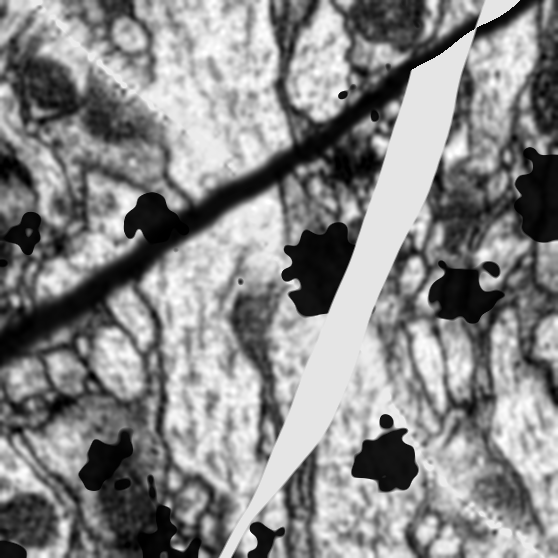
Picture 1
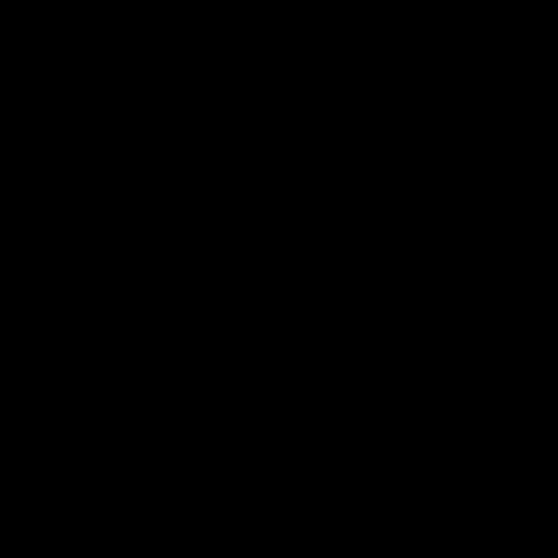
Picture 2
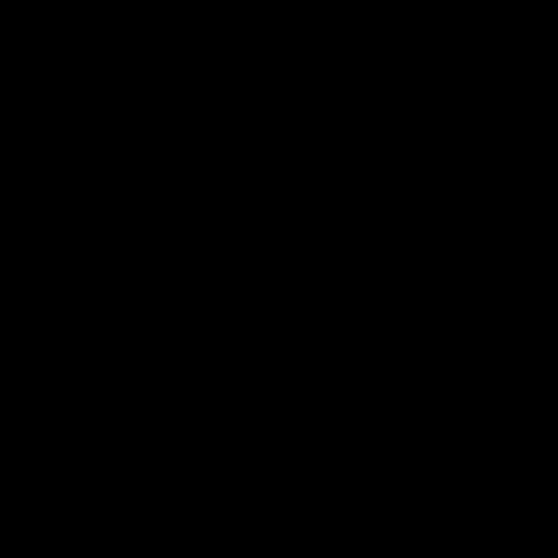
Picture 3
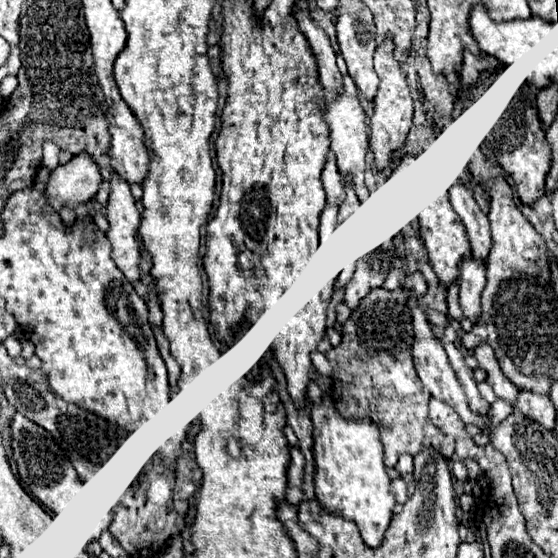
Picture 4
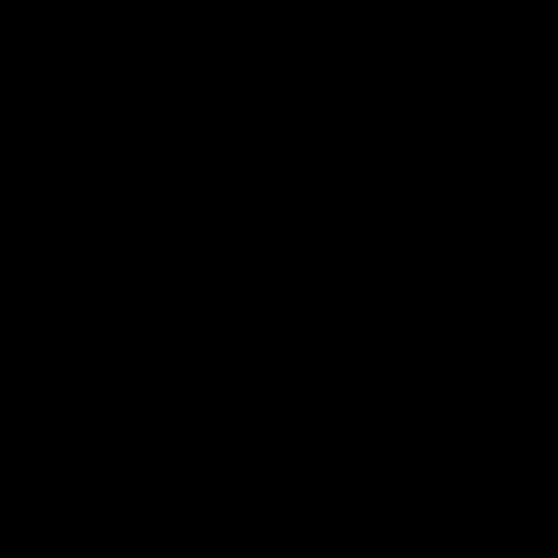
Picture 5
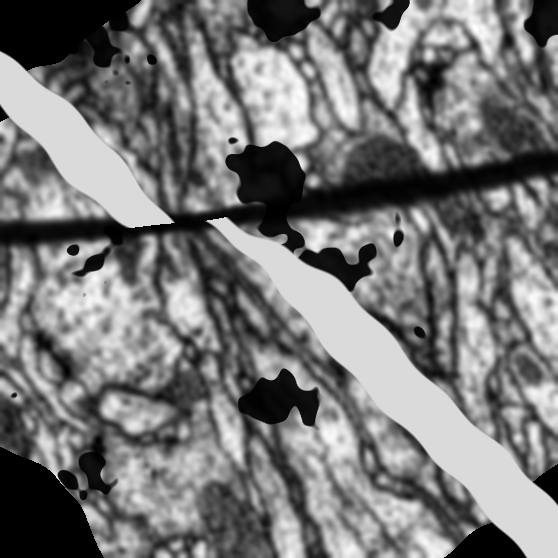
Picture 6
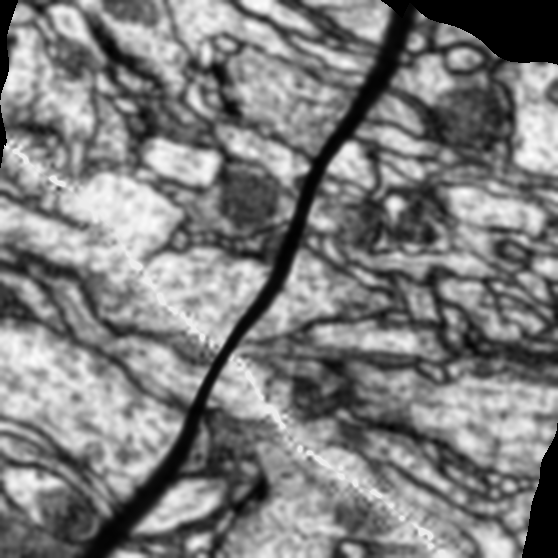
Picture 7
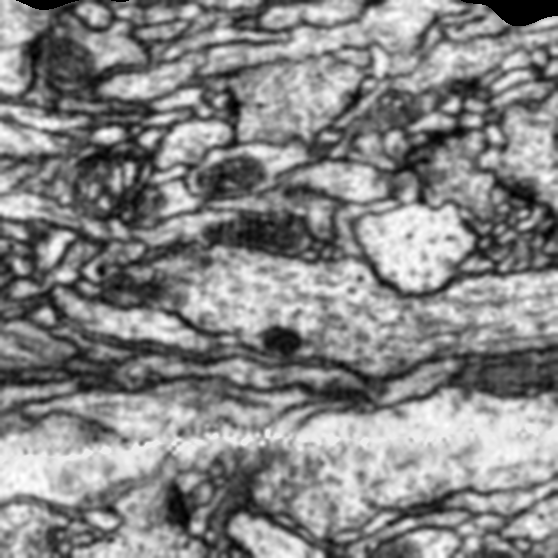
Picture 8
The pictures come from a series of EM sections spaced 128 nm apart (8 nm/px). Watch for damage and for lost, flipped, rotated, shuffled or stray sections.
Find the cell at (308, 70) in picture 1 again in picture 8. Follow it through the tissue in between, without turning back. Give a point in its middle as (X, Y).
(416, 249)

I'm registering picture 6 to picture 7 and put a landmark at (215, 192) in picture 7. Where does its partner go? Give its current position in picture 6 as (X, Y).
(360, 155)

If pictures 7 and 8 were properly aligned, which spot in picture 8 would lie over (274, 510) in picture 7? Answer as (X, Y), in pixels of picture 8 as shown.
(162, 505)

